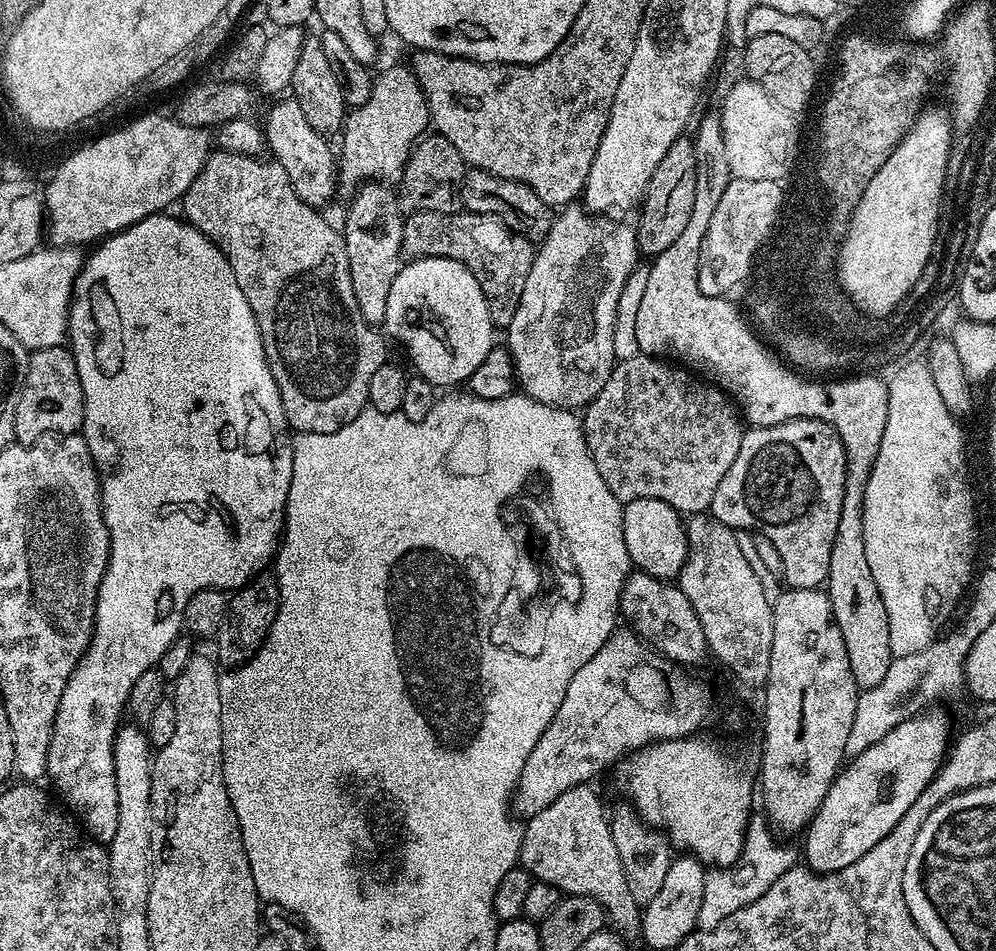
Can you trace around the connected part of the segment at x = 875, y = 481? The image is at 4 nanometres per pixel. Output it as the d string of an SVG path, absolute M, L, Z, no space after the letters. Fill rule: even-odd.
M927 363L908 364L888 385L888 417L886 432L882 434L882 446L878 446L878 458L872 463L872 473L866 482L864 495L864 541L866 542L866 562L870 562L870 574L874 574L874 582L878 582L878 594L882 594L882 602L886 606L886 618L890 622L890 650L893 657L914 654L918 650L926 650L932 641L941 635L944 623L952 611L957 611L956 596L962 594L973 583L972 563L976 560L976 500L974 494L964 494L968 484L956 478L956 431L962 427L961 421L946 410L946 402L938 395L938 386L934 386L934 378L930 378Z

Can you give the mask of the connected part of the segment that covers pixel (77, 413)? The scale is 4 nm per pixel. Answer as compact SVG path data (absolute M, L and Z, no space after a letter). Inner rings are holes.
M50 346L35 349L28 357L26 374L18 394L14 410L15 443L32 444L44 436L71 436L79 433L84 426L84 391L82 382L78 382L78 366L71 351L64 346Z

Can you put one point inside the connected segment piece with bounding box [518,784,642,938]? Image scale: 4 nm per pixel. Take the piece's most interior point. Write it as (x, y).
(570, 844)

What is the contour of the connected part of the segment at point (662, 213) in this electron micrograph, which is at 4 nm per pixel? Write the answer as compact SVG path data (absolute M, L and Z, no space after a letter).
M681 138L670 146L670 150L666 150L644 191L639 209L640 224L635 225L636 244L640 247L641 257L654 258L662 254L662 250L670 250L670 245L682 235L686 222L690 222L690 210L694 210L695 189L696 145L691 139Z

